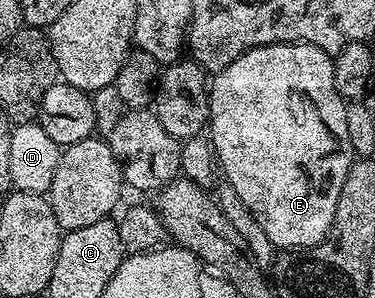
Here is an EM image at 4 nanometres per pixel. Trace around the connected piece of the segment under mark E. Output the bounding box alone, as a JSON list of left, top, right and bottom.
[207,42,353,251]

